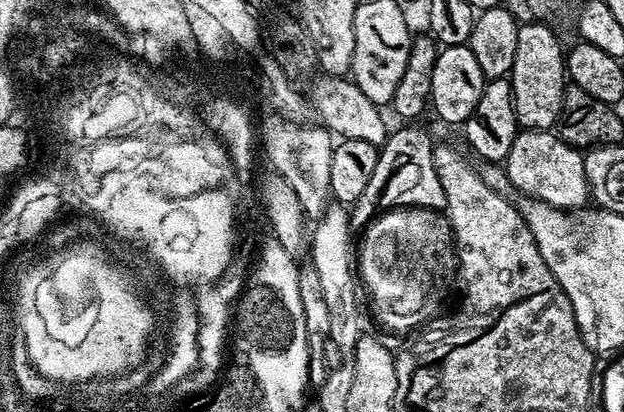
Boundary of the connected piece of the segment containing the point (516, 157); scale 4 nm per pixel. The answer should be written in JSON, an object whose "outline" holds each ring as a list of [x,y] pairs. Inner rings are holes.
{"outline":[[[522,130],[515,136],[505,158],[504,169],[510,177],[511,187],[519,190],[519,195],[547,202],[561,210],[577,211],[585,207],[591,197],[583,155],[581,149],[570,146],[550,130]]]}

